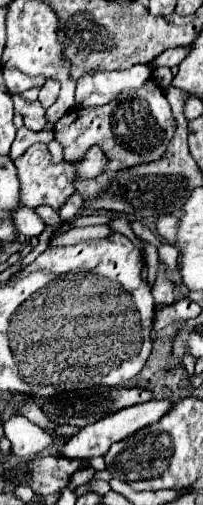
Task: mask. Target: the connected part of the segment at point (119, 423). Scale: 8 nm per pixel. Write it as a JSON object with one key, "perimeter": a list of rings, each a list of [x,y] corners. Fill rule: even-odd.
{"perimeter":[[[146,401],[146,403],[140,403],[140,405],[132,405],[132,407],[126,407],[122,411],[116,411],[108,417],[102,417],[100,421],[92,423],[92,425],[86,425],[84,429],[80,429],[76,435],[72,435],[60,449],[58,449],[58,455],[60,457],[68,457],[68,459],[92,459],[92,457],[102,457],[112,443],[136,433],[138,429],[150,425],[150,423],[156,423],[164,413],[168,413],[170,409],[170,403],[168,401]]]}

